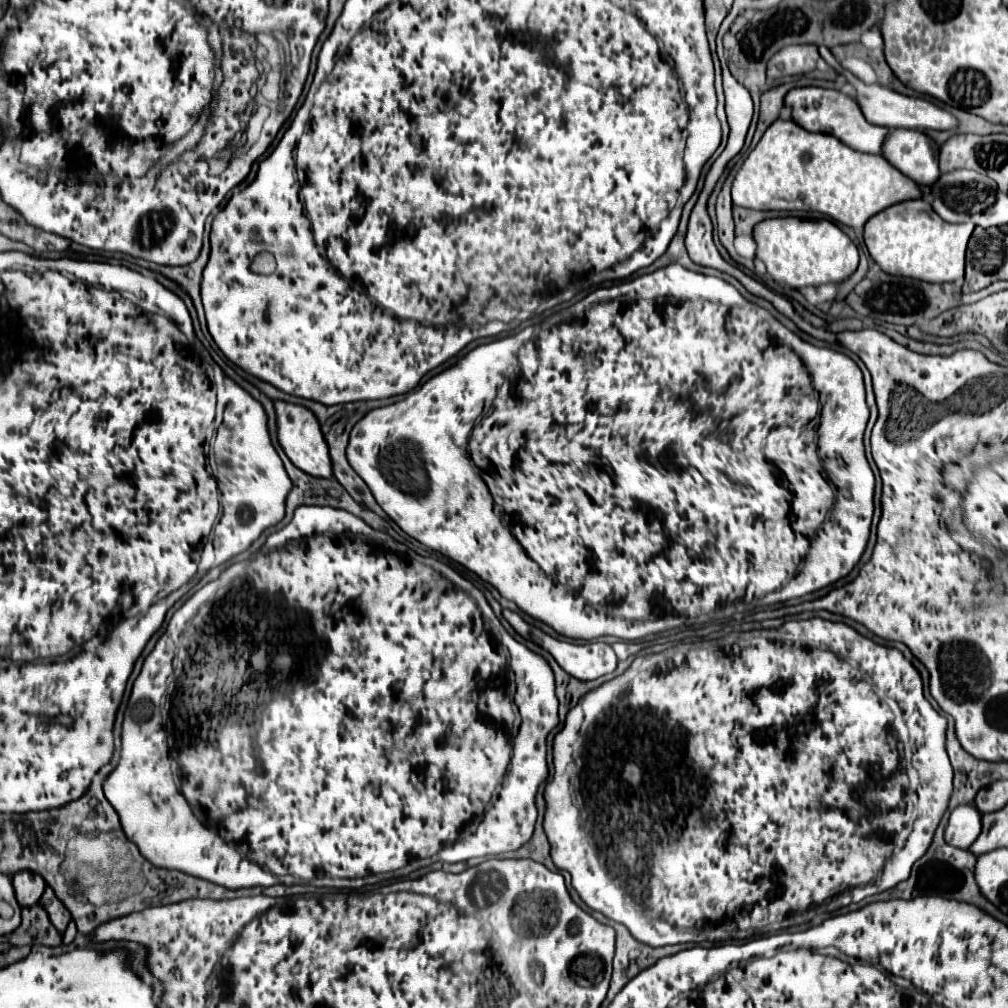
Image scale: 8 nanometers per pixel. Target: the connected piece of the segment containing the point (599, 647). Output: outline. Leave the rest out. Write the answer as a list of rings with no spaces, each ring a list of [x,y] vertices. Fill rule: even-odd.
[[[504,610],[502,614],[504,614],[504,618],[510,622],[510,626],[512,626],[522,638],[532,640],[532,642],[536,642],[538,646],[542,646],[546,652],[550,652],[550,654],[554,656],[554,660],[560,664],[560,668],[562,668],[564,672],[568,672],[570,676],[574,676],[574,678],[578,678],[578,680],[596,680],[596,678],[600,678],[600,676],[610,674],[610,672],[616,670],[618,658],[616,658],[614,650],[612,650],[608,644],[604,644],[604,642],[586,642],[586,644],[560,642],[560,640],[552,638],[550,634],[542,632],[540,628],[530,626],[520,614],[516,614],[516,612],[512,612],[512,610]]]

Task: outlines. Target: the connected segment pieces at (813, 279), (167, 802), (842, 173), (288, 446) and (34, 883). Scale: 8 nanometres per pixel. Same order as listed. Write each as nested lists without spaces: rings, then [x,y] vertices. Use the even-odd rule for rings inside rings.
[[[794,216],[764,220],[756,224],[754,240],[758,244],[756,258],[766,264],[768,274],[792,288],[842,282],[858,268],[858,248],[830,220],[800,220]]]
[[[300,506],[300,508],[296,508],[292,522],[266,540],[266,548],[270,548],[270,550],[274,548],[270,554],[266,554],[268,558],[260,560],[262,564],[256,564],[258,560],[254,560],[254,566],[252,566],[254,572],[250,572],[250,574],[254,574],[258,580],[252,582],[246,568],[242,568],[242,564],[236,564],[236,566],[228,568],[226,572],[238,572],[238,576],[232,582],[228,582],[226,586],[222,586],[218,582],[214,596],[212,596],[214,584],[209,582],[174,612],[164,636],[158,640],[158,644],[154,646],[152,652],[148,654],[148,658],[144,660],[140,676],[134,682],[132,696],[128,700],[128,706],[124,712],[126,716],[122,722],[120,760],[118,760],[118,766],[104,780],[104,794],[106,794],[108,802],[114,806],[114,810],[118,812],[126,836],[138,846],[140,854],[148,862],[152,862],[154,866],[168,868],[168,870],[182,870],[182,872],[188,872],[192,876],[200,876],[204,880],[210,880],[214,884],[234,888],[234,890],[246,888],[246,886],[272,886],[272,884],[282,882],[288,876],[304,880],[306,884],[320,886],[320,888],[324,888],[324,886],[326,888],[354,888],[354,882],[356,882],[356,886],[364,886],[368,882],[370,884],[382,882],[388,872],[406,866],[410,860],[466,862],[474,856],[480,856],[480,863],[482,863],[502,854],[502,852],[518,850],[532,838],[534,824],[538,818],[536,792],[538,792],[538,786],[548,776],[546,736],[558,724],[558,698],[554,692],[556,686],[554,686],[554,672],[552,672],[550,664],[540,654],[534,654],[524,644],[516,642],[504,628],[500,630],[504,645],[500,646],[492,638],[490,630],[486,628],[482,612],[480,612],[480,608],[476,608],[476,602],[472,596],[468,596],[458,586],[452,588],[452,582],[448,578],[440,576],[436,570],[426,566],[424,562],[420,562],[422,556],[418,556],[416,552],[406,548],[406,554],[398,554],[398,552],[386,548],[386,544],[382,544],[382,542],[366,540],[364,536],[368,536],[368,532],[372,532],[372,528],[364,520],[360,520],[358,516],[354,516],[346,510],[336,510],[330,506]],[[256,584],[268,586],[266,590],[284,592],[286,600],[270,600],[270,596],[260,594],[260,588],[256,588]],[[288,602],[294,602],[292,608],[298,612],[300,620],[302,618],[310,620],[308,622],[310,626],[296,626],[294,628],[296,632],[292,632],[292,644],[288,644],[288,632],[276,636],[276,632],[282,632],[282,626],[292,626],[292,608],[288,606]],[[266,628],[274,628],[276,632],[272,636],[264,636],[264,634],[268,634]],[[242,632],[252,632],[252,638],[244,646],[250,652],[254,646],[254,658],[248,658],[248,654],[242,654],[238,658],[238,654],[234,654],[234,644],[242,636]],[[198,634],[206,634],[206,638],[212,638],[210,644],[206,644],[204,640],[198,640],[198,638],[194,640],[194,644],[191,644],[192,636],[198,636]],[[502,647],[508,648],[508,652],[510,652],[509,667],[515,674],[516,684],[514,703],[520,710],[522,720],[518,736],[514,740],[514,754],[512,754],[512,740],[506,732],[506,720],[514,720],[514,712],[512,712],[510,696],[504,694],[504,690],[502,690],[502,686],[506,684],[504,674],[508,668],[508,656]],[[414,652],[422,654],[422,666],[416,660]],[[214,686],[216,686],[216,696],[210,700],[204,700],[204,692],[210,692]],[[168,754],[176,760],[176,766],[178,766],[176,776],[178,776],[180,790],[174,782]],[[510,756],[512,756],[512,770],[506,774]],[[500,784],[502,784],[502,790],[498,794],[498,800],[490,806],[490,810],[484,816],[480,816],[486,810],[485,805],[490,804],[492,794]],[[468,806],[469,810],[473,810],[474,816],[480,816],[480,824],[476,826],[474,832],[468,830],[468,826],[476,820],[468,820],[468,824],[464,824],[464,820],[466,820],[464,808],[468,808]],[[190,808],[208,826],[216,826],[220,836],[224,836],[224,840],[232,842],[236,846],[226,844],[216,832],[212,832],[204,824],[200,824]]]
[[[780,118],[772,122],[772,126],[764,132],[762,140],[744,160],[732,182],[732,202],[736,206],[744,206],[750,210],[784,210],[784,212],[814,210],[852,228],[864,226],[866,220],[876,212],[896,202],[912,198],[920,198],[920,188],[916,188],[916,182],[904,176],[900,170],[896,170],[882,156],[862,154],[858,150],[852,150],[832,134],[812,134],[802,126],[798,126],[794,120],[780,120]]]
[[[274,402],[274,406],[276,406],[276,416],[278,416],[278,442],[284,448],[290,462],[314,478],[334,478],[332,460],[328,456],[328,444],[312,412],[308,412],[304,406],[288,404],[288,402]]]
[[[30,870],[16,872],[12,876],[12,882],[14,882],[14,890],[16,890],[16,900],[22,906],[38,904],[40,896],[42,896],[42,892],[46,888],[44,878],[40,878],[36,872],[30,872]]]

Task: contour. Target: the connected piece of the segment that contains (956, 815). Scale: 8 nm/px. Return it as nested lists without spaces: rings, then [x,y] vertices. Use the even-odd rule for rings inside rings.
[[[960,804],[952,810],[946,826],[946,842],[956,848],[970,848],[982,832],[982,814],[974,804]]]

